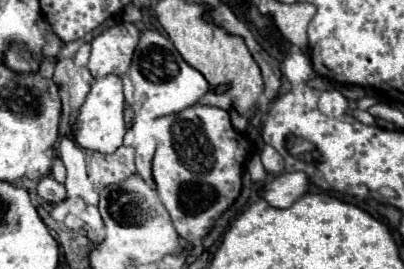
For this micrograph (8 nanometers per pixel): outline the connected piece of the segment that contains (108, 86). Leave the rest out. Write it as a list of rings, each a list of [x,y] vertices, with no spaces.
[[[108,74],[104,78],[98,78],[92,84],[90,94],[86,96],[86,102],[82,104],[78,112],[78,120],[72,126],[72,138],[88,150],[96,150],[102,154],[114,152],[118,146],[122,146],[122,138],[126,132],[126,122],[124,122],[124,94],[122,94],[122,80],[116,74]]]

